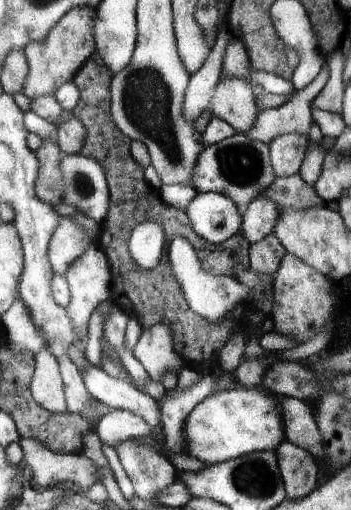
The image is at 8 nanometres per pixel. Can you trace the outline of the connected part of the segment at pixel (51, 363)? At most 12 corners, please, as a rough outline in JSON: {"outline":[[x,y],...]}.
{"outline":[[58,356],[35,359],[34,397],[51,412],[69,412]]}

